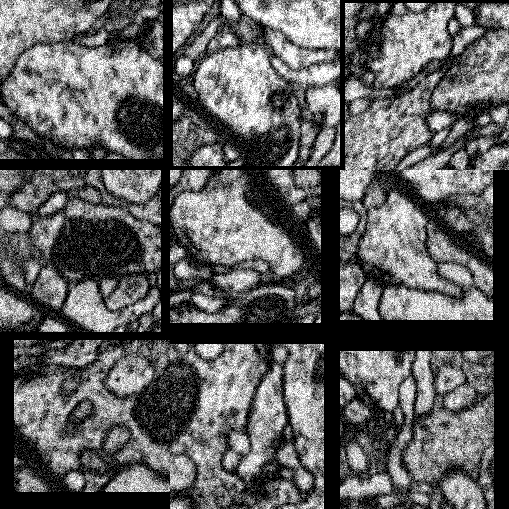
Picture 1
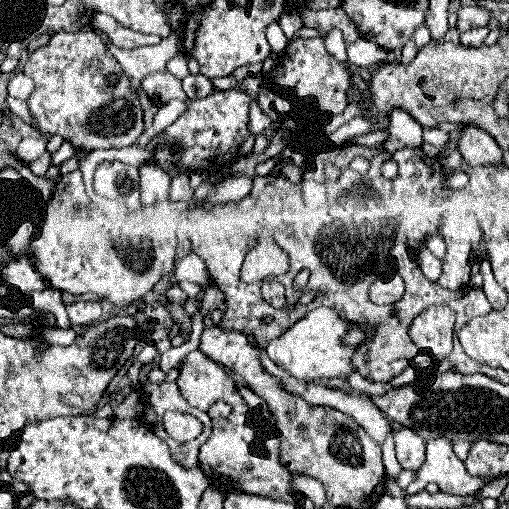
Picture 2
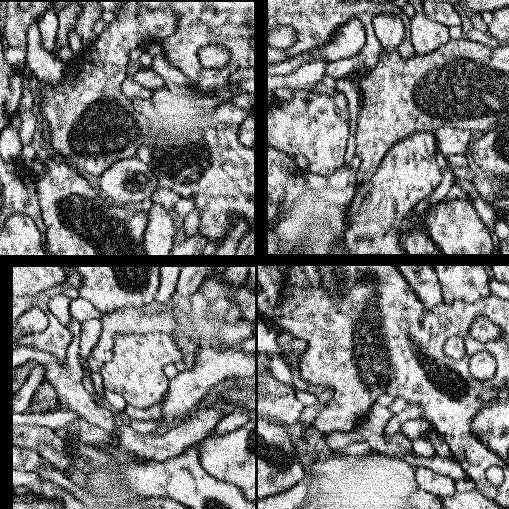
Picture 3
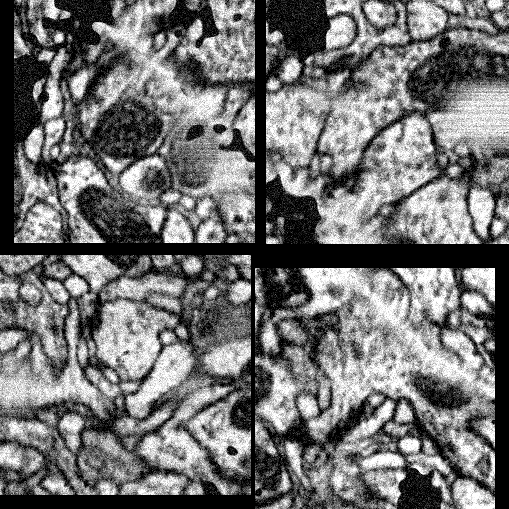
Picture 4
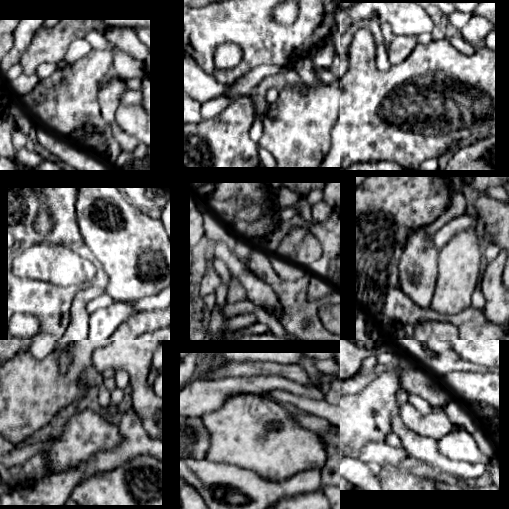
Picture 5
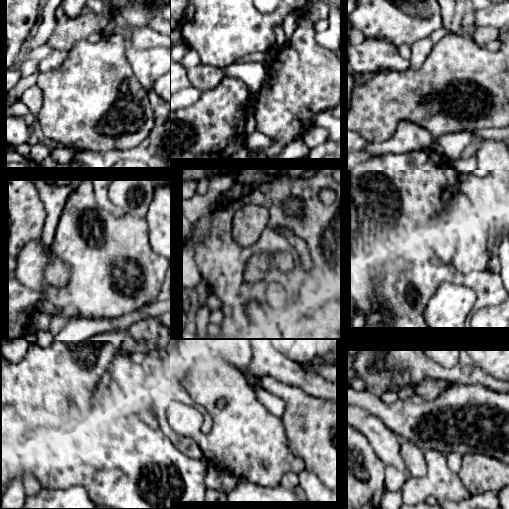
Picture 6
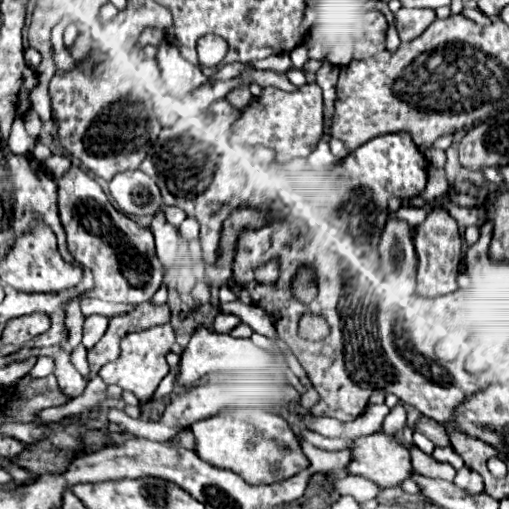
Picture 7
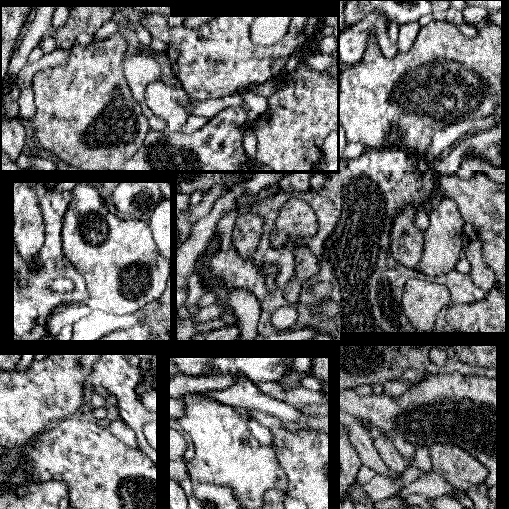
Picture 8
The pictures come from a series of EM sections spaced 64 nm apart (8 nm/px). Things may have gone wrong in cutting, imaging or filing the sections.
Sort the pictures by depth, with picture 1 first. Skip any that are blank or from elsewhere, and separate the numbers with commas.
1, 2, 6, 8, 5, 7, 3, 4

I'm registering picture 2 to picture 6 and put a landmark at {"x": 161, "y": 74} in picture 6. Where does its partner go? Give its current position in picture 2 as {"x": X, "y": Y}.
{"x": 150, "y": 75}

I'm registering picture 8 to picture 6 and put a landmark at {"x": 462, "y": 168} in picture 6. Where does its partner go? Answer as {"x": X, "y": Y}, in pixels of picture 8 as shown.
{"x": 441, "y": 166}

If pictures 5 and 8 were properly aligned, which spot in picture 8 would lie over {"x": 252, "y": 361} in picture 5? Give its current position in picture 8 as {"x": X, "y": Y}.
{"x": 221, "y": 377}

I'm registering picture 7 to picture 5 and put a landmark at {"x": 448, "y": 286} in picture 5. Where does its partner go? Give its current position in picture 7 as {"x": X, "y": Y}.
{"x": 430, "y": 264}

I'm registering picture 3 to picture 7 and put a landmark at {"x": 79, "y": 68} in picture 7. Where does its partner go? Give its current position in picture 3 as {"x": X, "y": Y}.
{"x": 60, "y": 66}

